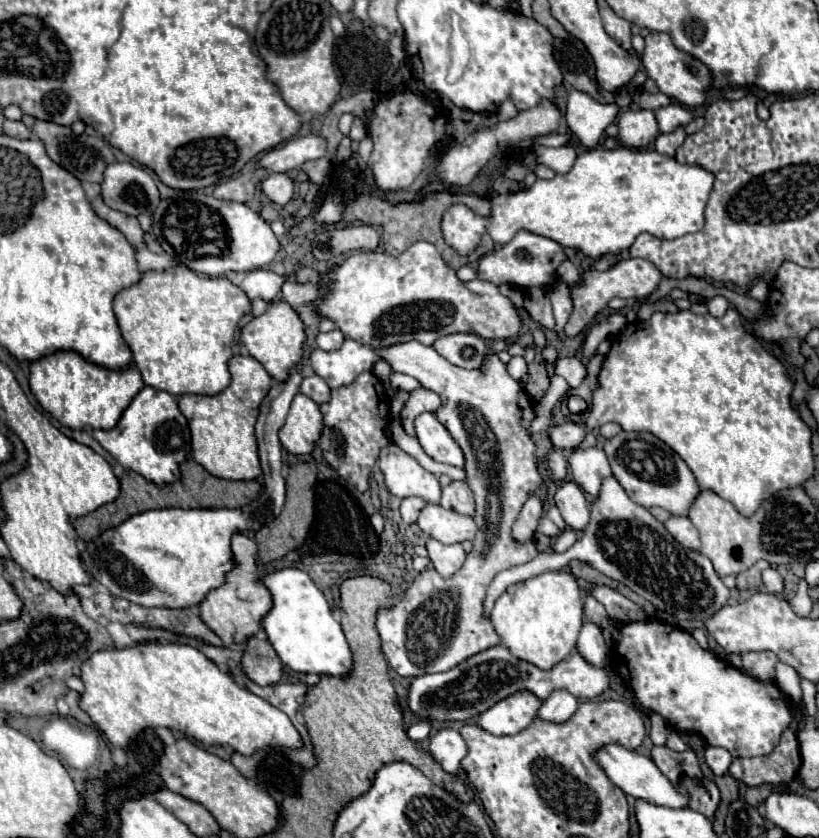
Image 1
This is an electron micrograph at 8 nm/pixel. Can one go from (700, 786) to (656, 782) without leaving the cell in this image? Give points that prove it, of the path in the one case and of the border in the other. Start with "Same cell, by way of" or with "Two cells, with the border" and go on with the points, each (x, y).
Two cells, with the border (651, 756), (657, 768), (669, 778), (672, 785), (675, 785), (676, 789), (679, 789), (681, 792), (688, 794), (688, 797), (690, 797), (688, 809)

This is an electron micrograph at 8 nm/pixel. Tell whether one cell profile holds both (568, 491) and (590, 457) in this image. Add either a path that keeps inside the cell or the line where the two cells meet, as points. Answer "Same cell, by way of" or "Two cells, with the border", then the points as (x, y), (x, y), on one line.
Two cells, with the border (570, 479), (572, 481), (575, 481), (575, 484), (577, 484), (579, 488), (582, 488), (584, 490), (584, 493), (588, 497)

